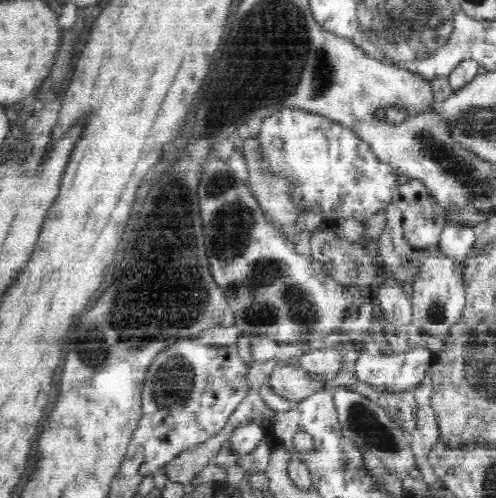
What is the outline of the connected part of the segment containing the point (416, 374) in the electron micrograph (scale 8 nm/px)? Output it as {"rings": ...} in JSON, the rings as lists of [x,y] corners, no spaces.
{"rings":[[[414,348],[402,354],[370,354],[362,352],[356,360],[356,376],[380,393],[412,391],[430,368],[432,352]]]}

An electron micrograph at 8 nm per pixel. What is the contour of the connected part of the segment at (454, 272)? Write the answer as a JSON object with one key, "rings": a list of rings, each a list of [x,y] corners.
{"rings":[[[441,250],[430,251],[419,264],[418,276],[412,280],[412,291],[409,294],[411,309],[414,312],[412,324],[422,328],[426,334],[444,340],[463,315],[465,288],[463,285],[462,262],[457,262],[442,253]]]}

